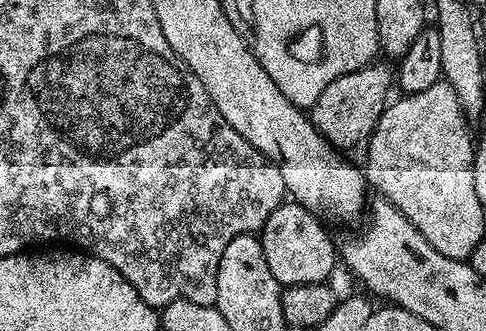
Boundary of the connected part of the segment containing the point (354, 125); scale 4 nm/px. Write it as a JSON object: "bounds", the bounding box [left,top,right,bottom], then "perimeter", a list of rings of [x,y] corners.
{"bounds":[309,61,393,148],"perimeter":[[[372,61],[359,71],[345,73],[337,77],[337,81],[329,81],[325,85],[325,93],[317,97],[317,101],[311,108],[309,114],[311,124],[325,136],[332,148],[355,147],[366,144],[375,132],[377,121],[381,117],[383,108],[389,102],[391,87],[393,91],[393,71],[386,67],[386,62]]]}

